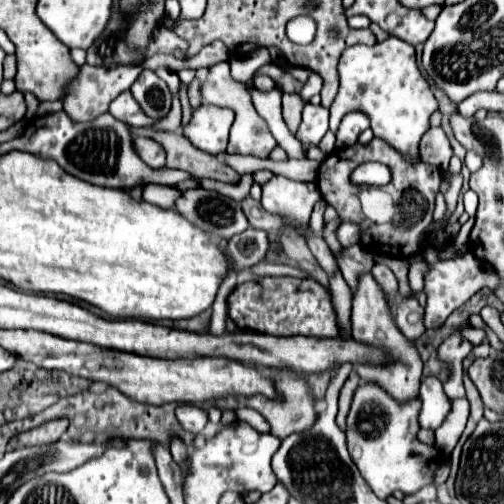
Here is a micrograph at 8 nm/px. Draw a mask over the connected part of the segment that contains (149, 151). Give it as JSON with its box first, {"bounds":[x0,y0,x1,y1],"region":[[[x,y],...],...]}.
{"bounds":[133,136,165,168],"region":[[[137,136],[137,138],[133,138],[133,148],[135,148],[135,152],[139,154],[139,158],[147,166],[159,168],[159,166],[165,164],[165,150],[157,142],[153,142],[149,138],[139,138]]]}

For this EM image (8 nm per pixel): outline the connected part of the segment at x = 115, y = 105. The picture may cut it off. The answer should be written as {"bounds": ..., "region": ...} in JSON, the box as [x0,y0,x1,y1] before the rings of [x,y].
{"bounds":[109,92,159,126],"region":[[[121,92],[113,102],[111,102],[111,106],[109,106],[109,112],[117,118],[117,120],[121,120],[121,122],[125,122],[125,124],[129,124],[129,126],[153,126],[153,124],[157,124],[159,120],[153,120],[153,118],[149,118],[149,116],[145,116],[143,112],[141,112],[141,106],[133,100],[133,96],[131,96],[131,92]]]}

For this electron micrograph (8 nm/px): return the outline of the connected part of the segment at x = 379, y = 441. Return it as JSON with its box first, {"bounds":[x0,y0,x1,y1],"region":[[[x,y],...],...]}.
{"bounds":[345,382,443,500],"region":[[[361,382],[361,386],[355,392],[345,428],[347,446],[361,476],[367,480],[375,496],[379,496],[381,500],[391,496],[391,492],[395,490],[403,494],[415,494],[423,486],[433,484],[435,470],[443,460],[435,446],[417,440],[419,408],[419,398],[407,404],[397,404],[393,398],[387,396],[385,390],[381,390],[375,384]]]}

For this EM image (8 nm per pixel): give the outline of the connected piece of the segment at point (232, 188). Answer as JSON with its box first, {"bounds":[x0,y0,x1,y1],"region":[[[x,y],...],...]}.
{"bounds":[191,174,251,200],"region":[[[251,174],[243,176],[241,184],[223,184],[223,182],[215,182],[215,180],[207,180],[207,178],[191,178],[195,182],[199,182],[201,188],[207,188],[207,190],[219,190],[221,194],[233,198],[233,200],[243,200],[247,194],[249,194],[249,188],[251,188]]]}

